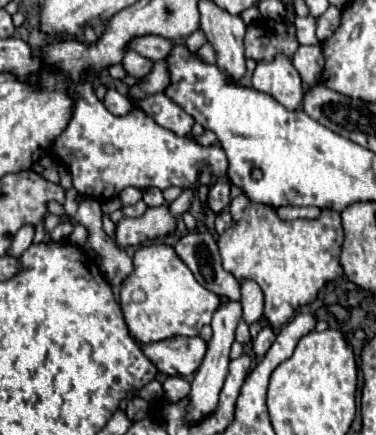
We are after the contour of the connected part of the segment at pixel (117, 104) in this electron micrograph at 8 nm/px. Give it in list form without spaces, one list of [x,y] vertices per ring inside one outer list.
[[[107,90],[107,94],[105,94],[105,98],[103,98],[103,104],[105,104],[105,108],[111,112],[111,114],[115,114],[115,116],[123,116],[123,114],[127,114],[131,108],[133,108],[133,104],[131,104],[131,100],[127,98],[127,96],[123,96],[123,94],[119,94],[117,90]]]

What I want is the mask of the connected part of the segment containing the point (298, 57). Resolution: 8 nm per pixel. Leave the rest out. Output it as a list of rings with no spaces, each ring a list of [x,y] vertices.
[[[299,46],[299,50],[293,56],[293,66],[301,76],[301,82],[305,88],[317,84],[321,80],[323,72],[323,54],[319,46]]]

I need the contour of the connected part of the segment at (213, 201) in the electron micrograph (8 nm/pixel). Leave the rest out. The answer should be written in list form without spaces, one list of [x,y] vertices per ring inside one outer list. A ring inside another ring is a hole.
[[[217,180],[215,184],[209,186],[209,200],[207,200],[207,204],[209,204],[209,208],[215,214],[219,214],[221,210],[225,210],[229,206],[229,202],[231,202],[229,184],[225,180]]]

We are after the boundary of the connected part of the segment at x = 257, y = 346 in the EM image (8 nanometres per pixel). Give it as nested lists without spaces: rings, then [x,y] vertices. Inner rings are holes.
[[[263,326],[263,328],[259,330],[259,334],[257,334],[257,338],[253,340],[253,350],[255,350],[255,354],[257,354],[257,356],[263,356],[263,354],[271,348],[273,340],[275,340],[273,328],[271,328],[271,326]]]

